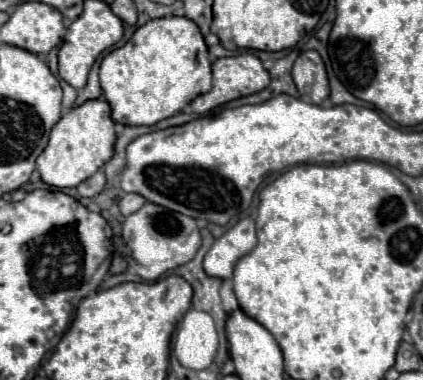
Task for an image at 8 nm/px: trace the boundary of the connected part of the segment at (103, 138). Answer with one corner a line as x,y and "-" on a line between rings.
90,99
78,107
72,107
52,129
50,141
44,153
36,159
36,167
44,183
66,189
92,177
114,155
116,131
110,115
110,105
104,99

